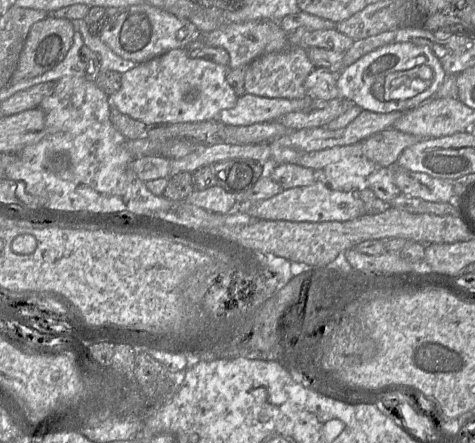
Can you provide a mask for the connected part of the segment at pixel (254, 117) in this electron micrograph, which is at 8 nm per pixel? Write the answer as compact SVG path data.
M252 94L238 97L236 105L222 110L217 120L224 125L249 126L255 123L277 121L283 115L310 105L308 96L302 99L267 98Z

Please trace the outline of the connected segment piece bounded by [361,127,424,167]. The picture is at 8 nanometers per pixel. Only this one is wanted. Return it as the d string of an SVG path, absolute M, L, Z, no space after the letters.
M392 128L377 132L361 142L362 155L370 160L376 167L394 167L401 153L409 146L417 143L420 139L412 134L404 133Z

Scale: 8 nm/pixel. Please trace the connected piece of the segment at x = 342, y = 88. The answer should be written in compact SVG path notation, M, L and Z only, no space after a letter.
M398 42L362 56L337 74L339 96L375 113L406 112L433 98L447 77L440 60L428 46Z

